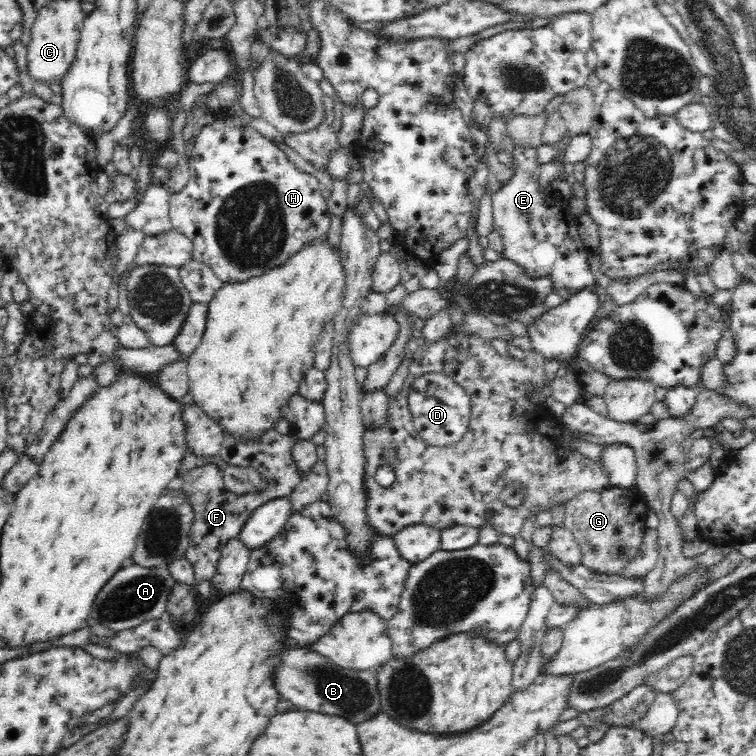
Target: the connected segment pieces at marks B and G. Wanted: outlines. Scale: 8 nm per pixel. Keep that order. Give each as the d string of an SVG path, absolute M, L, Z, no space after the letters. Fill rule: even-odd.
M295 643L286 652L283 662L277 672L278 693L282 700L292 702L295 710L332 714L353 724L374 719L382 712L378 678L374 672L340 668L309 648Z
M608 486L601 491L581 492L570 499L565 504L562 526L575 536L582 551L582 565L600 574L616 575L638 554L643 532L652 522L649 511L636 486Z

